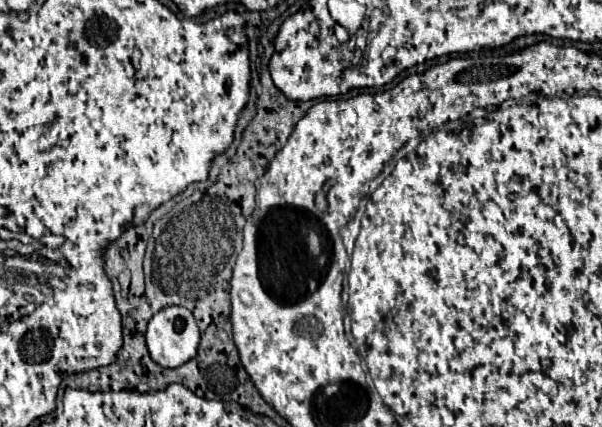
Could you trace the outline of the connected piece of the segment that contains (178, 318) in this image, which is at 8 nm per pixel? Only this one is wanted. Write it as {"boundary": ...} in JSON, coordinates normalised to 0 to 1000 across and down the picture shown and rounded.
{"boundary":[[[277,719],[248,752],[244,813],[267,859],[291,864],[327,831],[331,766],[307,719]]]}

